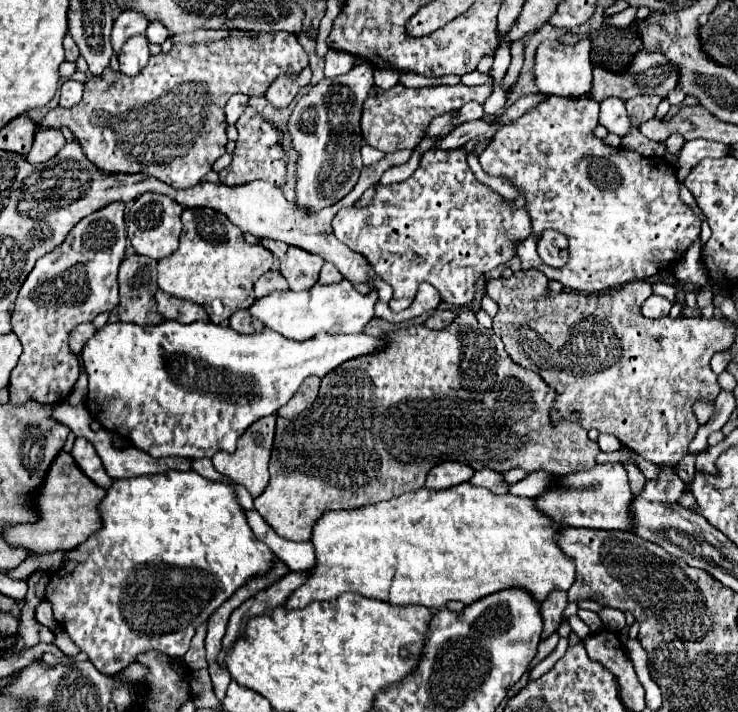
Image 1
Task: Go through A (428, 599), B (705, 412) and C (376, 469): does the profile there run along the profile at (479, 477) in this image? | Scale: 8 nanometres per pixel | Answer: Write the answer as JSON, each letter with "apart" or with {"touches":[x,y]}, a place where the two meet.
{"A":{"touches":[487,489]},"B":"apart","C":{"touches":[488,469]}}

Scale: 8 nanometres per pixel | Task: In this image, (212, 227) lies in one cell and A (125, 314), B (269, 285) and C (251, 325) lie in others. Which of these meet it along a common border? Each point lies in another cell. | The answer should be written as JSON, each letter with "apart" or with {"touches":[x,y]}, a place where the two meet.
{"A":{"touches":[157,275]},"B":{"touches":[256,280]},"C":{"touches":[236,311]}}

